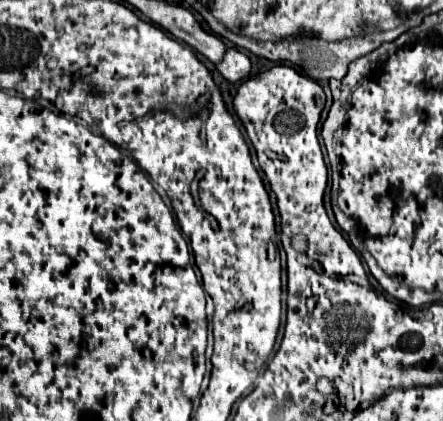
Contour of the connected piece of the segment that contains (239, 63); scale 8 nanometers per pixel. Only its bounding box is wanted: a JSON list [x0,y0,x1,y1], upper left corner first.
[216,48,252,82]

